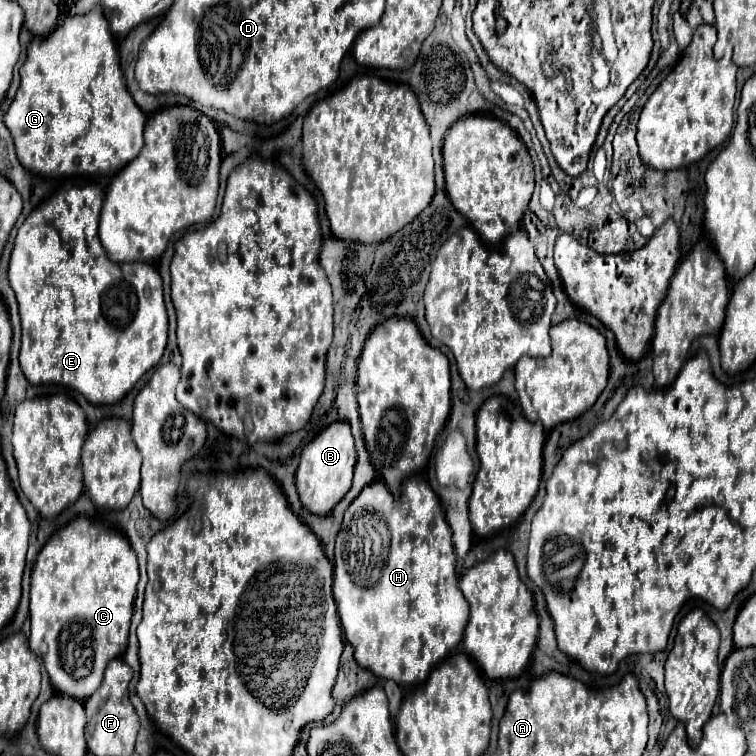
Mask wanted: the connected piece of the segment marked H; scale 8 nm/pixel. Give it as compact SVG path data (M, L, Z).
M412 475L402 483L402 495L400 499L394 499L390 489L382 481L374 481L362 489L362 493L356 497L354 503L344 513L344 523L336 539L336 559L334 559L334 599L338 605L338 615L340 623L344 629L346 639L354 647L354 657L358 665L364 669L370 669L374 675L380 675L384 679L392 679L398 685L410 685L414 681L426 681L430 675L430 669L444 659L444 655L460 643L464 637L466 621L470 615L470 607L466 605L466 597L462 597L462 591L458 589L458 579L456 579L456 557L454 557L454 545L450 541L450 527L446 525L446 515L444 509L436 497L436 493L430 489L424 477Z

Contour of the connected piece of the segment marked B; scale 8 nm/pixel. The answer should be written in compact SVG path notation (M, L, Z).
M336 421L302 449L300 465L296 471L296 487L302 505L314 515L328 515L332 507L350 489L354 465L356 465L356 451L354 451L354 437L350 433L350 425L346 421Z

